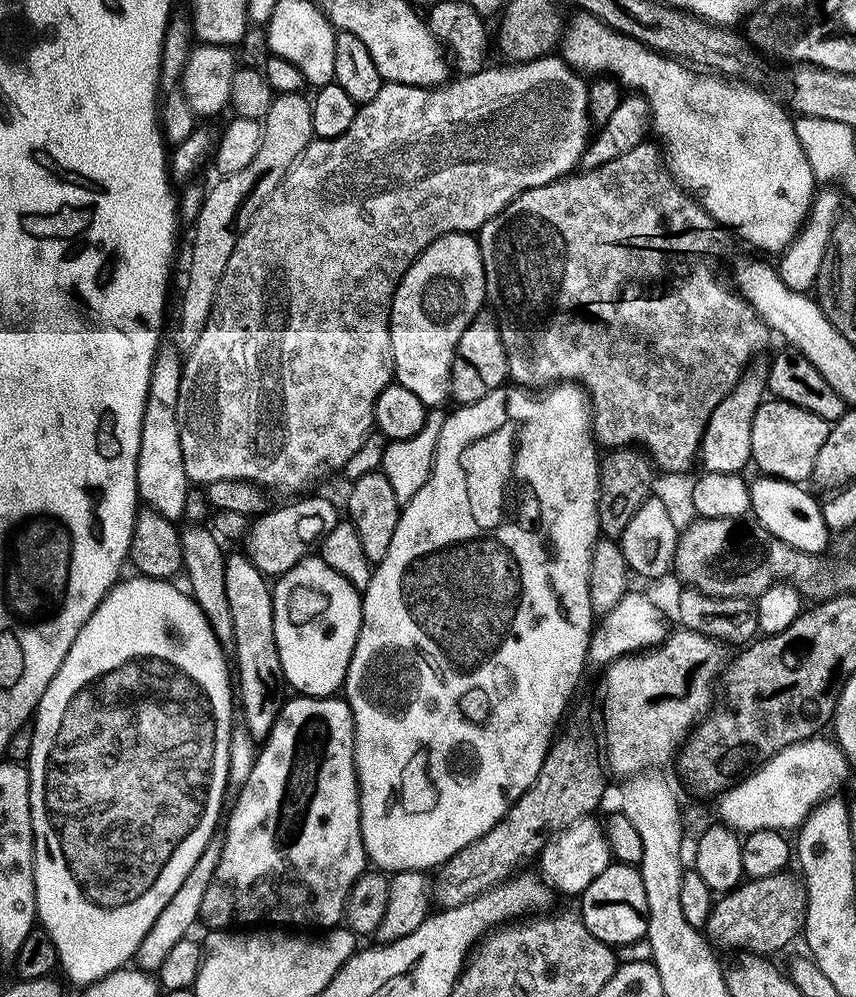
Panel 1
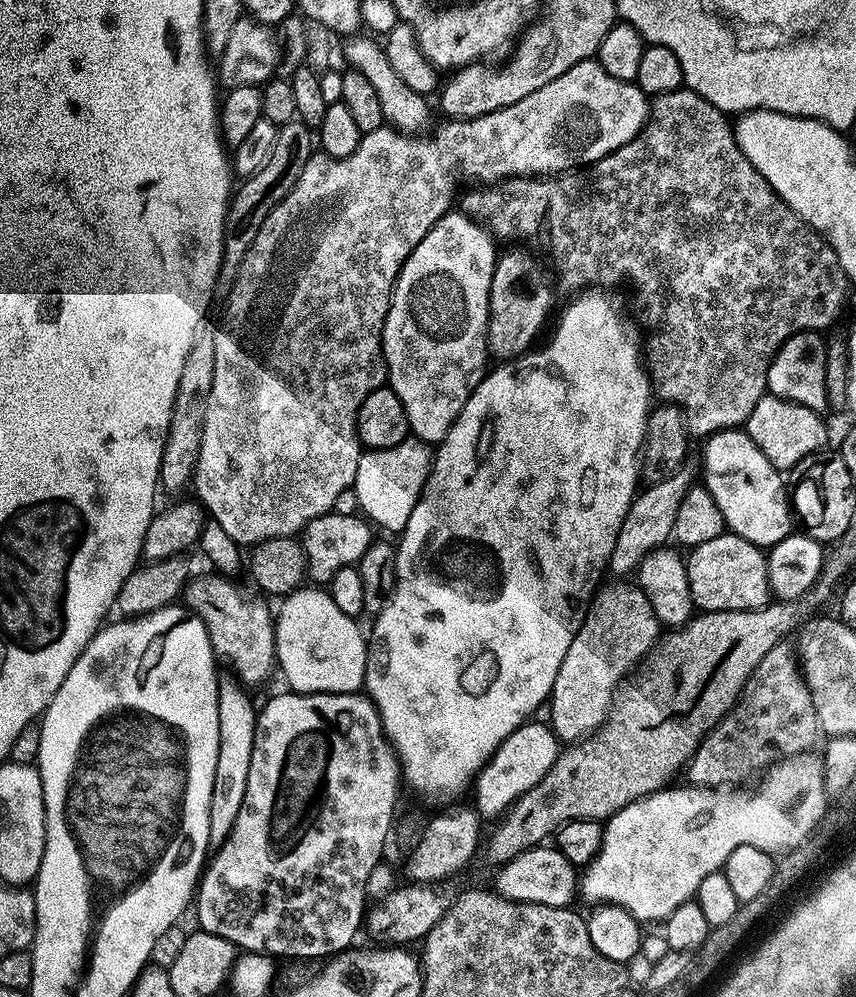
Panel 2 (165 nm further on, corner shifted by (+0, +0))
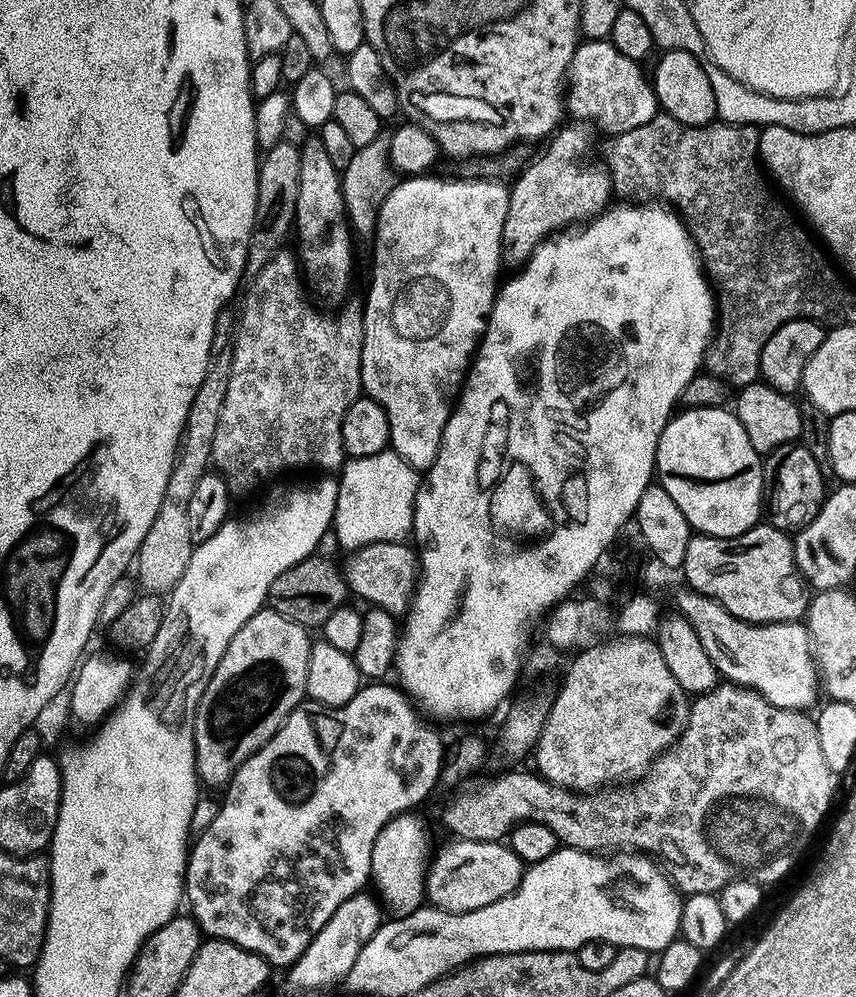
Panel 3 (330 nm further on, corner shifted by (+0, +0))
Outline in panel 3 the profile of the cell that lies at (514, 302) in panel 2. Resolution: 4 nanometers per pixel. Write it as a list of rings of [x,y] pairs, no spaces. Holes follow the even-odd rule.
[[[580,122],[569,125],[569,128],[561,127],[551,137],[552,145],[515,177],[516,185],[511,185],[508,217],[502,228],[502,260],[505,265],[527,264],[528,259],[535,254],[536,247],[563,233],[571,225],[568,224],[571,220],[584,222],[595,218],[605,211],[609,203],[611,175],[601,165],[600,169],[596,164],[583,164],[584,155],[592,148],[592,136],[587,132],[589,129]]]

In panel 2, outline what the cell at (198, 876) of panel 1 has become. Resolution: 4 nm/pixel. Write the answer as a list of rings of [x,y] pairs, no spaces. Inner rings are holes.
[[[235,679],[220,684],[218,694],[218,766],[214,770],[214,790],[210,790],[210,838],[209,845],[226,842],[238,810],[242,810],[242,798],[246,798],[246,774],[250,774],[250,754],[254,754],[257,709],[252,709],[248,696]]]

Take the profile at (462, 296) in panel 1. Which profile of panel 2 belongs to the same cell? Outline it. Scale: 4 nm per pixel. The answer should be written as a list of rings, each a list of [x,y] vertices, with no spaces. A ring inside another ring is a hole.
[[[444,216],[428,231],[426,238],[414,246],[392,288],[384,323],[384,361],[388,367],[386,384],[402,402],[409,433],[426,445],[439,445],[446,438],[462,406],[466,406],[470,394],[486,375],[484,363],[490,360],[488,299],[498,259],[495,246],[488,231],[469,216]]]

